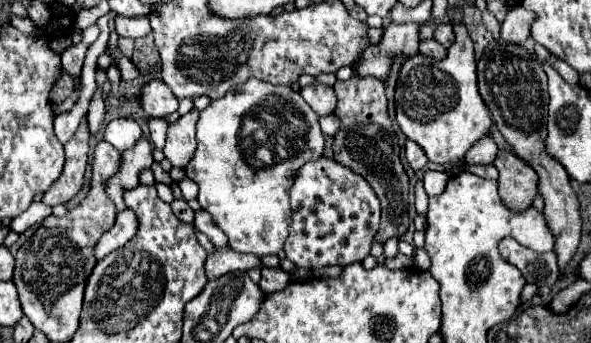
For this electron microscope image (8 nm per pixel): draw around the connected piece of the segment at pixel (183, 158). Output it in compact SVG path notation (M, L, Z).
M190 110L188 114L180 116L176 122L168 126L168 136L166 136L166 146L164 154L172 162L172 166L182 168L190 162L196 150L196 120L198 112Z

